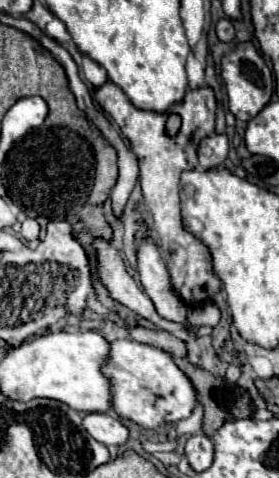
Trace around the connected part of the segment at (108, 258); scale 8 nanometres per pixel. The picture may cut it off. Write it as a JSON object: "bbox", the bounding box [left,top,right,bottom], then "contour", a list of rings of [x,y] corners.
{"bbox":[92,240,198,342],"contour":[[[94,240],[92,246],[94,246],[96,254],[98,254],[98,264],[100,264],[100,274],[98,276],[106,284],[106,288],[110,290],[110,294],[112,294],[114,300],[118,300],[120,304],[128,306],[130,310],[134,310],[142,318],[154,322],[156,326],[160,326],[164,330],[171,330],[174,336],[185,342],[189,339],[188,330],[197,331],[198,327],[189,322],[170,324],[170,322],[158,318],[152,300],[138,288],[138,284],[126,272],[120,254],[112,246],[104,244],[102,240]]]}

